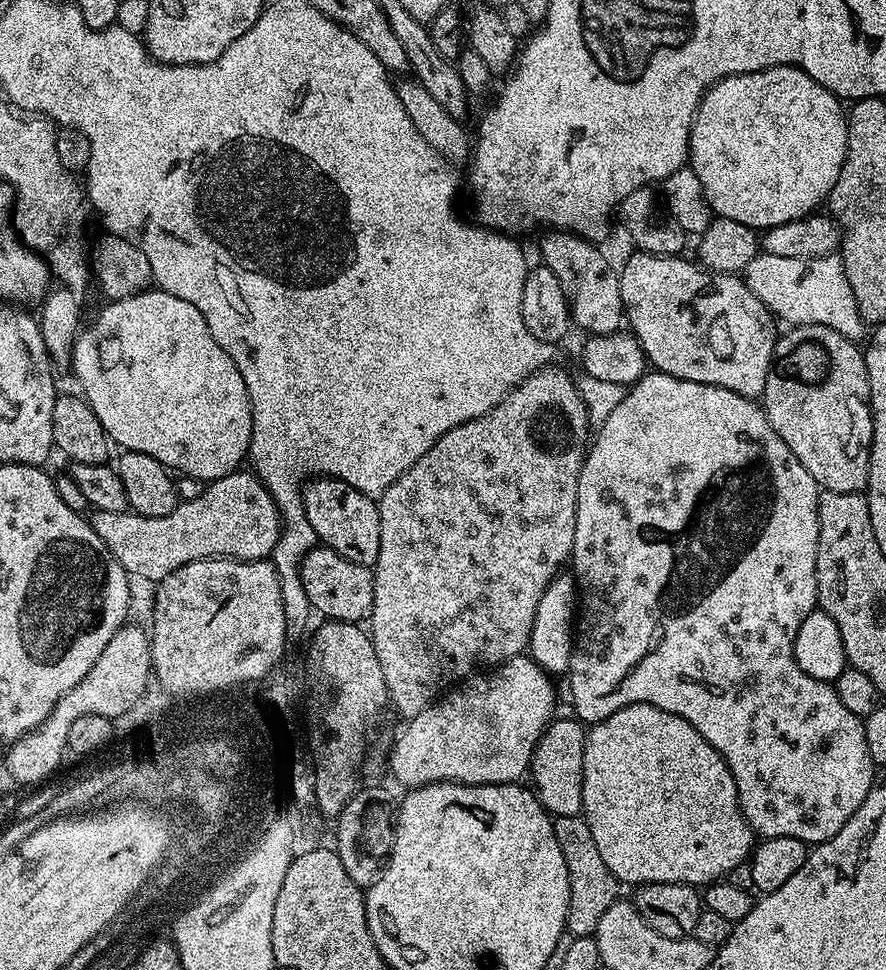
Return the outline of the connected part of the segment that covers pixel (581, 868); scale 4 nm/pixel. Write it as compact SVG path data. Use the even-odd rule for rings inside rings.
M583 815L558 816L553 819L554 838L558 838L558 846L562 846L562 858L566 858L566 870L570 878L570 906L568 907L569 937L595 936L598 922L602 914L614 906L614 902L621 895L621 881L606 866L598 845L594 843L594 834L590 834L590 826L584 821Z

